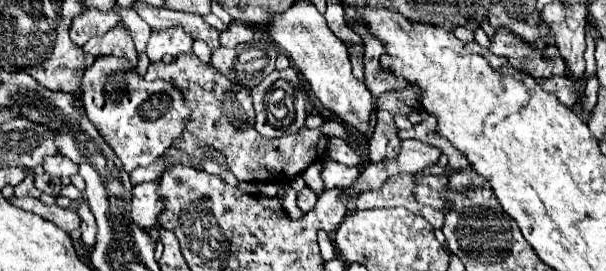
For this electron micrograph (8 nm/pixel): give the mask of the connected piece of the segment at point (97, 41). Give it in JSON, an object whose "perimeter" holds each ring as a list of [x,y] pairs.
{"perimeter":[[[120,22],[114,28],[110,28],[106,34],[102,36],[92,36],[86,44],[84,50],[92,56],[100,56],[100,54],[114,54],[114,56],[124,56],[130,60],[132,66],[136,66],[136,48],[130,36],[130,30]]]}

